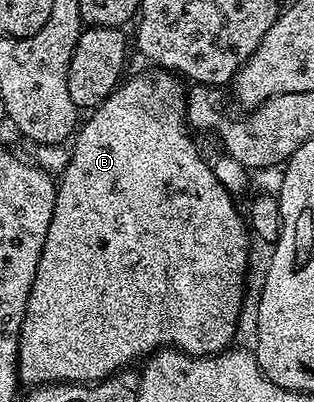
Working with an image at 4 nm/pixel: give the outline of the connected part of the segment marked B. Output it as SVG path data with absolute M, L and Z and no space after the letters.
M148 69L141 75L125 78L116 90L91 112L88 120L75 132L70 150L72 156L64 171L59 172L56 184L56 208L46 229L46 245L30 289L26 317L20 330L18 349L18 379L21 384L45 383L98 383L109 375L131 368L147 360L154 351L175 348L188 355L219 355L233 346L236 326L240 323L240 310L244 307L244 278L248 275L248 239L250 227L245 216L236 208L233 192L225 189L212 172L212 163L200 156L191 139L186 118L186 87L173 72Z

